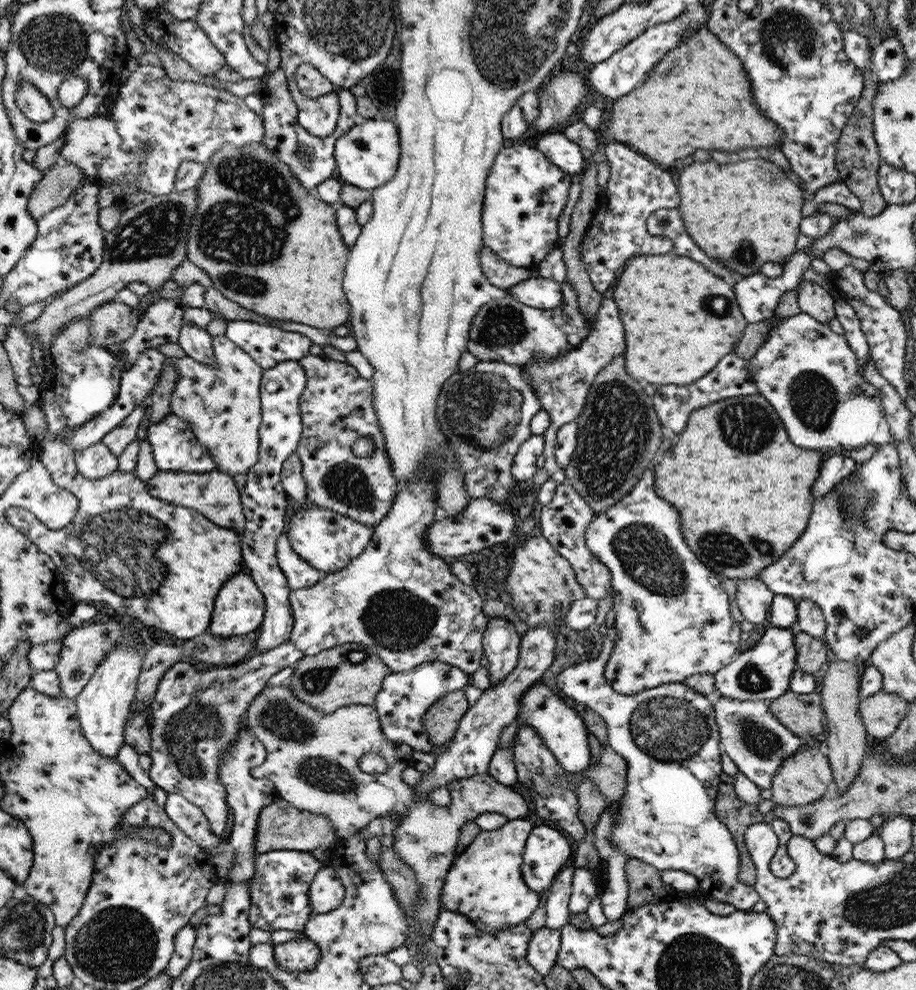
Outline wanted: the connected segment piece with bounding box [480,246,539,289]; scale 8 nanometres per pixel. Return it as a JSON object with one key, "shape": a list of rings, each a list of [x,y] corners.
{"shape":[[[486,246],[480,251],[480,266],[490,284],[503,289],[508,289],[514,284],[522,282],[522,280],[539,276],[536,268],[528,269],[510,266],[497,253]]]}

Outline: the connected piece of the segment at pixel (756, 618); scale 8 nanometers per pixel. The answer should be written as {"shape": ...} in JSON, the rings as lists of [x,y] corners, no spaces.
{"shape":[[[758,577],[739,579],[737,583],[736,604],[742,616],[756,626],[762,624],[775,594]]]}

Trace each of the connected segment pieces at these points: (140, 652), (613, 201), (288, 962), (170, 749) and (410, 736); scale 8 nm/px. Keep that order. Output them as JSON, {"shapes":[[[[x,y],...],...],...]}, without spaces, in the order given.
{"shapes":[[[[135,642],[128,645],[127,643],[117,643],[117,646],[109,653],[97,670],[94,670],[93,678],[90,678],[89,684],[82,689],[81,694],[75,697],[77,703],[78,719],[81,722],[82,734],[90,742],[90,746],[102,754],[104,758],[116,758],[118,750],[124,747],[124,726],[130,716],[130,708],[135,699],[138,677],[142,671],[142,659],[145,655],[145,644],[136,645]]],[[[610,142],[604,148],[607,161],[609,163],[609,179],[606,184],[606,190],[602,192],[602,199],[600,206],[594,213],[588,224],[584,238],[580,242],[580,249],[582,249],[582,262],[584,262],[586,270],[589,274],[594,288],[603,296],[610,295],[610,286],[616,280],[616,274],[625,268],[627,262],[634,257],[642,254],[661,255],[673,250],[674,241],[668,237],[660,235],[654,236],[647,230],[647,218],[654,211],[661,208],[678,208],[680,204],[680,197],[678,194],[677,183],[667,167],[655,164],[646,156],[634,152],[629,145]]],[[[299,937],[273,945],[274,958],[282,969],[312,971],[321,960],[321,947],[310,937]]],[[[287,641],[264,653],[256,653],[247,661],[235,665],[234,668],[198,670],[192,664],[186,664],[186,660],[181,660],[166,670],[158,684],[152,703],[154,722],[150,727],[153,744],[150,745],[149,756],[152,764],[149,777],[154,784],[163,788],[167,793],[181,794],[198,806],[210,822],[212,833],[218,836],[224,832],[228,824],[228,816],[230,816],[230,808],[226,801],[226,788],[222,785],[221,778],[217,776],[218,766],[224,760],[224,752],[226,748],[230,748],[230,744],[236,742],[250,703],[269,682],[269,678],[290,665],[294,666],[303,657],[304,652],[298,650],[294,643]]],[[[426,662],[408,672],[390,672],[382,682],[374,707],[380,719],[382,733],[392,742],[403,742],[414,751],[431,752],[434,744],[430,744],[428,734],[424,732],[422,717],[424,713],[442,696],[454,690],[463,690],[471,684],[472,676],[456,666],[446,662]]]]}

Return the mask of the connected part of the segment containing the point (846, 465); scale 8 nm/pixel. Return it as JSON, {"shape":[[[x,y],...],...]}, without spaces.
{"shape":[[[833,453],[830,457],[824,458],[820,466],[820,476],[814,482],[814,496],[816,500],[836,487],[844,477],[849,476],[857,467],[857,462],[842,453]]]}

